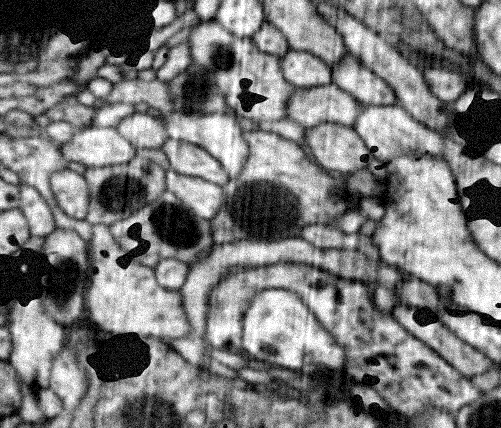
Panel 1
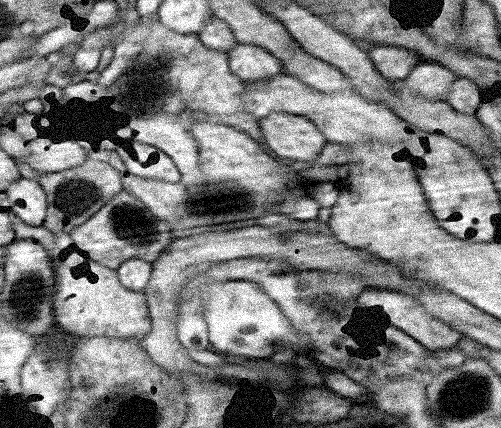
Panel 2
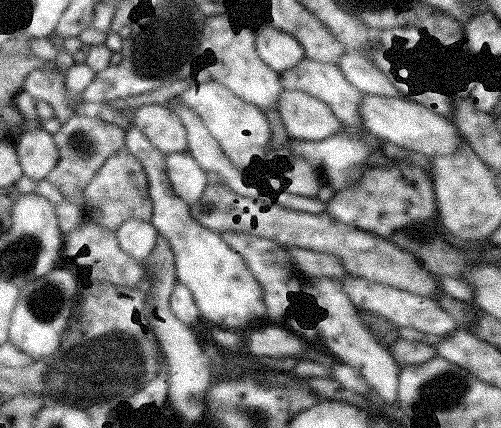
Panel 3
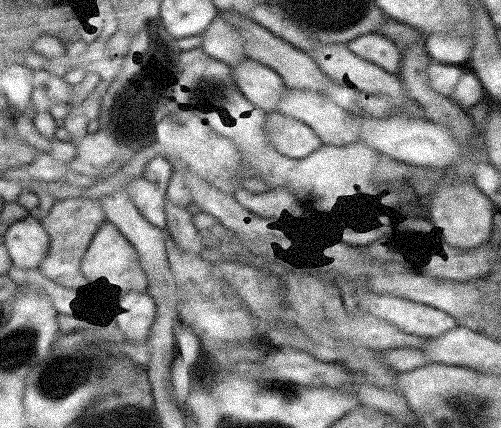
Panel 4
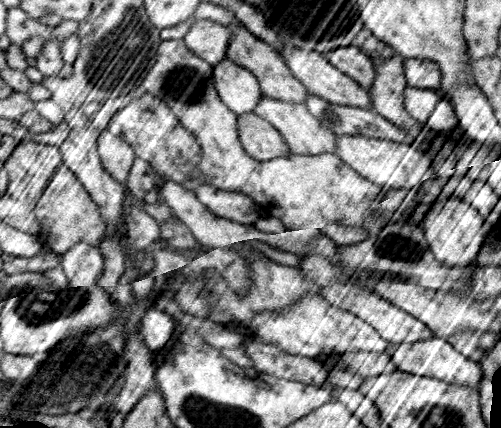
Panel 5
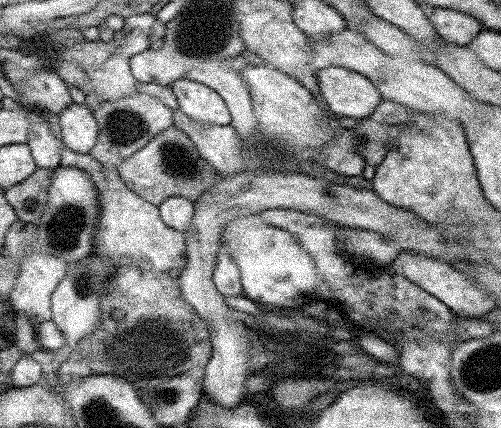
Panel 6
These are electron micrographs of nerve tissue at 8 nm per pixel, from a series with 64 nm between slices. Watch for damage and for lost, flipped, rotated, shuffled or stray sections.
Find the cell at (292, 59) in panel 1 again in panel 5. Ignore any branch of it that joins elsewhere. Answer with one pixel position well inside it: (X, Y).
(239, 89)

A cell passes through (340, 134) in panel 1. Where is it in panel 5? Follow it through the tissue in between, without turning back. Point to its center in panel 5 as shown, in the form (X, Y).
(262, 141)

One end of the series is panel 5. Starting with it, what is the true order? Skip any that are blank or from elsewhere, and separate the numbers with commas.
5, 4, 3, 6, 2, 1

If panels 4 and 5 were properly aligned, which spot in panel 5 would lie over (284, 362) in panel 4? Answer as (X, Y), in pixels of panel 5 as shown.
(257, 351)

